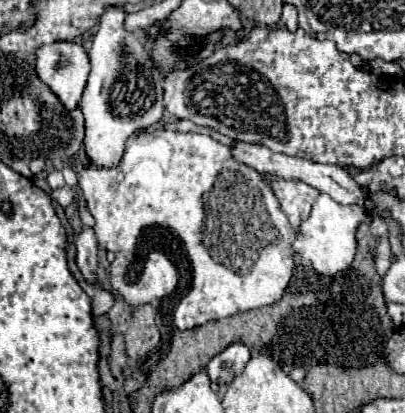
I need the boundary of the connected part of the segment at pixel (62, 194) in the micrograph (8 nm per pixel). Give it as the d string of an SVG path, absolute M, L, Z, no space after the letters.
M63 186L63 188L57 188L57 190L53 190L51 192L51 198L55 198L63 208L67 208L71 202L73 202L73 198L75 198L75 192L69 188L69 186Z

